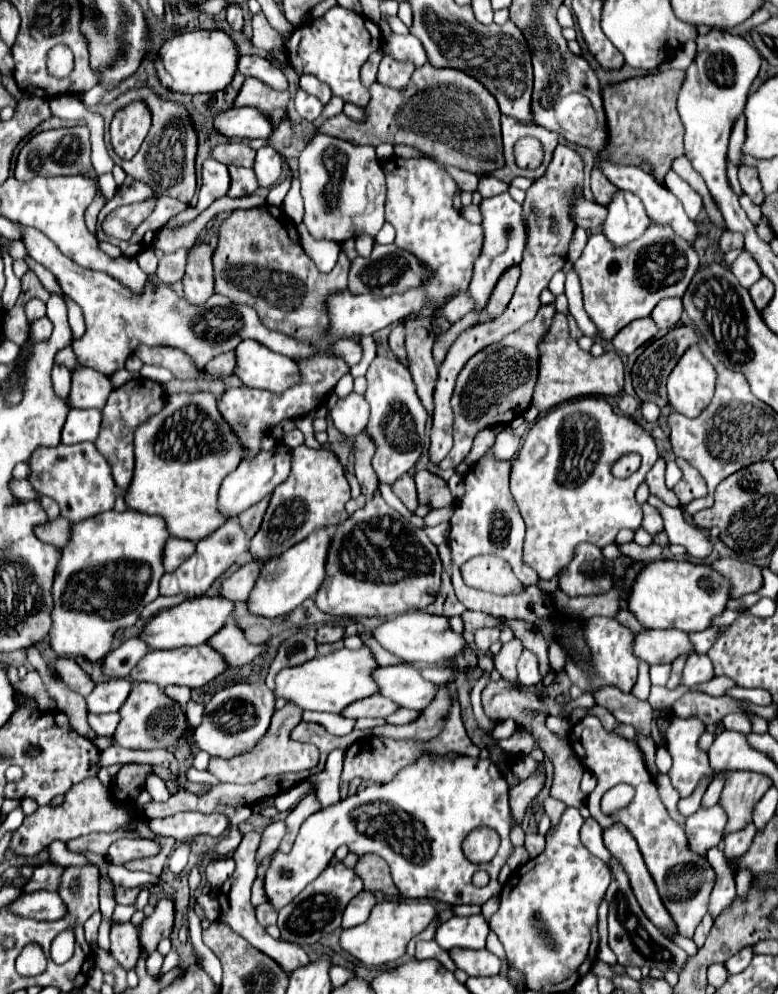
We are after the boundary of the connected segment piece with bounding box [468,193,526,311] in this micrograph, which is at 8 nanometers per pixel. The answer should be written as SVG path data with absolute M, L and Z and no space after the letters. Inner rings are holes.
M500 193L494 195L490 199L482 199L480 203L480 211L482 211L482 229L484 229L484 245L482 245L482 253L474 263L474 277L470 283L470 297L474 301L474 311L484 311L488 305L488 299L500 279L500 275L504 275L504 271L508 271L508 267L516 267L522 259L522 251L526 247L526 223L522 217L522 205L516 203L514 199L510 199L508 193Z

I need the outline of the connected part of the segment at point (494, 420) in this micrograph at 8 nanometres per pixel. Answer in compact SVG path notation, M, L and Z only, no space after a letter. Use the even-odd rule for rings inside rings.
M544 305L540 307L538 315L516 329L514 333L506 335L498 343L488 345L486 349L478 351L466 367L458 375L458 383L452 395L452 409L454 409L454 447L452 451L444 457L440 463L442 469L456 467L470 451L472 441L478 431L490 427L490 425L500 425L500 423L510 423L518 415L522 415L530 403L532 403L532 391L538 379L538 359L540 359L540 341L546 335L548 327L552 325L552 319L556 315L554 305Z

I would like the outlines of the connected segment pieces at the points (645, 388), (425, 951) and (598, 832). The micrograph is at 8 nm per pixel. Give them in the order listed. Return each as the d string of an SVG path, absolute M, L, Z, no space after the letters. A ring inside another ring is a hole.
M682 325L676 327L672 331L668 331L664 337L654 339L644 351L642 355L636 359L634 367L632 367L632 385L636 395L640 397L640 401L652 401L658 407L666 407L668 405L668 397L666 397L666 379L670 375L670 371L676 367L676 363L680 361L680 357L684 355L684 351L692 345L698 343L698 333L694 327L690 325Z
M426 941L426 943L418 943L416 945L416 959L422 961L422 959L438 959L448 971L456 971L456 965L452 963L448 951L444 951L436 941Z
M592 817L584 821L582 831L580 831L580 839L582 839L584 847L588 847L588 851L590 851L592 855L600 857L608 866L610 853L608 853L608 849L606 849L604 843L602 843L602 827L600 827Z

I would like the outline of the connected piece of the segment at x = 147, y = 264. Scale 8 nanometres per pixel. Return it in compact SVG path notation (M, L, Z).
M148 247L148 249L142 251L142 253L138 253L138 255L136 255L136 261L138 261L140 269L146 271L148 275L154 273L156 267L158 267L158 257L154 255L154 249L152 249L152 247Z

